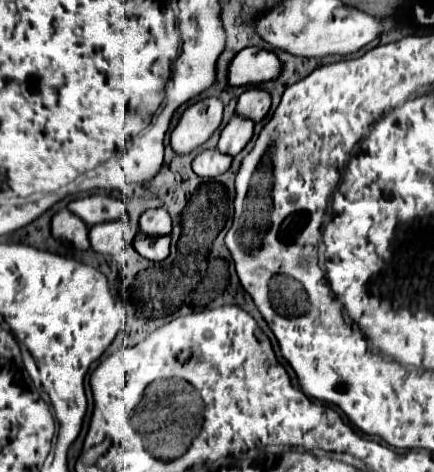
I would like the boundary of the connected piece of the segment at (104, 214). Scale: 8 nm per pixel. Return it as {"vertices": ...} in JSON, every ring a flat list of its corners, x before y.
{"vertices":[[86,196,70,202,68,210,82,218,88,226,94,226,112,220,124,220,122,216,126,212,126,206,114,196]]}

